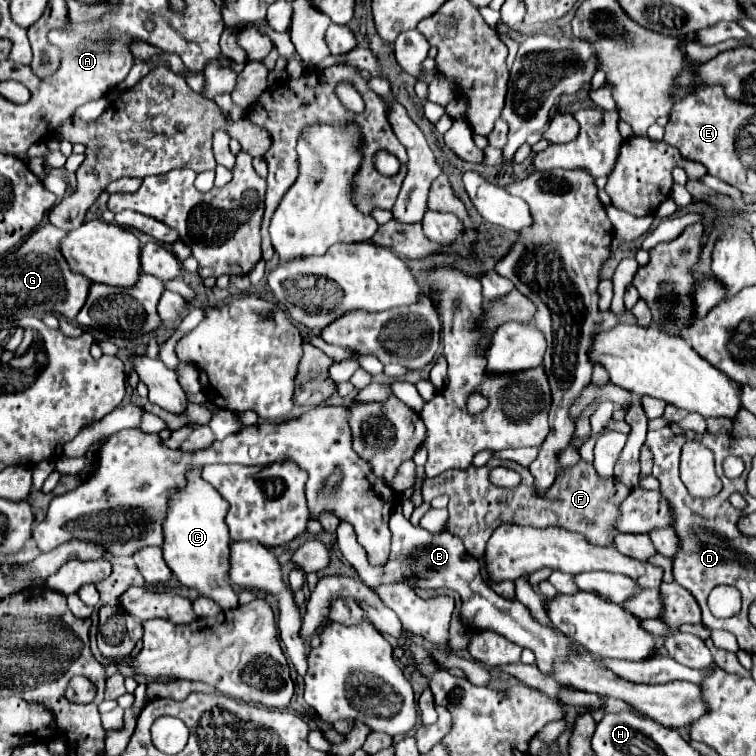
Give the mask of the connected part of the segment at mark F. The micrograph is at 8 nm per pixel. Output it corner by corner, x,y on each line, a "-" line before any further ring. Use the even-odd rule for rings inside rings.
580,458
574,468
562,468
552,484
552,490
546,490
546,494
538,492
534,488
534,476
526,466
516,464
516,472
522,476
522,484
516,490
502,490
488,480
492,464
484,466
470,466
466,470
446,470
444,474
436,478
426,478
422,482
422,496
438,496
446,494
450,496
448,512
450,518
446,522
446,532
462,538
466,550
482,558
484,548
492,532
500,524
520,524
520,526
560,526
566,530
580,532
586,540
592,540
594,546
612,546
614,538
620,534
614,526
616,518
620,516
620,504
630,494
628,488
622,488
622,482
616,476
600,478
596,474
596,468
592,462
586,462

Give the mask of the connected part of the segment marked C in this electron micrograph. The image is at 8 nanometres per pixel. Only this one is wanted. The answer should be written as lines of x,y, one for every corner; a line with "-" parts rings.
192,470
188,476
188,484
182,492
178,492
168,508
168,516
164,520
164,560
172,574
186,586
196,590
200,596
212,598
224,610
238,606
238,594
228,578
230,570
230,534
226,528
226,500
202,480
200,470

